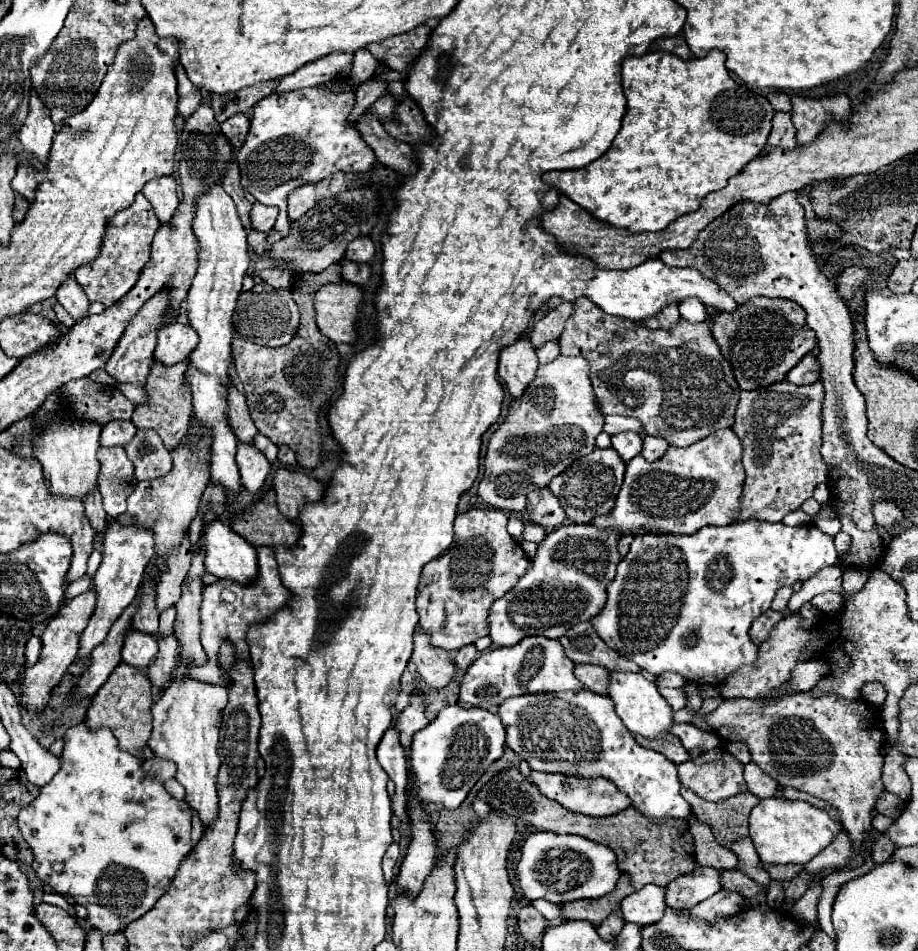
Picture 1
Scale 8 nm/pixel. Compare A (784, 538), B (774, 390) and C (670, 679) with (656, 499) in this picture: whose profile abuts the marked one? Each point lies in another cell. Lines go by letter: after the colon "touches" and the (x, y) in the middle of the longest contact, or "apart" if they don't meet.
A: touches (693, 532)
B: touches (743, 468)
C: apart

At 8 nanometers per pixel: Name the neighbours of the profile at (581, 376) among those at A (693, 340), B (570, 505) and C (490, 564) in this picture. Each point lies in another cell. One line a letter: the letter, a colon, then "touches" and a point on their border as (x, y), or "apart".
A: touches (588, 369)
B: touches (570, 466)
C: touches (496, 508)

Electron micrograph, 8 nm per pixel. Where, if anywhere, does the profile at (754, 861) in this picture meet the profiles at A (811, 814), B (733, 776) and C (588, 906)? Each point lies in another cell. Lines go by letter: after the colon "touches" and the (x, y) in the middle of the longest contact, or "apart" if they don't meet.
A: touches (755, 849)
B: apart
C: apart

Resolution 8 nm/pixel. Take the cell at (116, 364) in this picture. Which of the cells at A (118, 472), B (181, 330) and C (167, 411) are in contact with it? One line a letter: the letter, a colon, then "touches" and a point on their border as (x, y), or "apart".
A: apart
B: touches (157, 338)
C: touches (148, 374)

